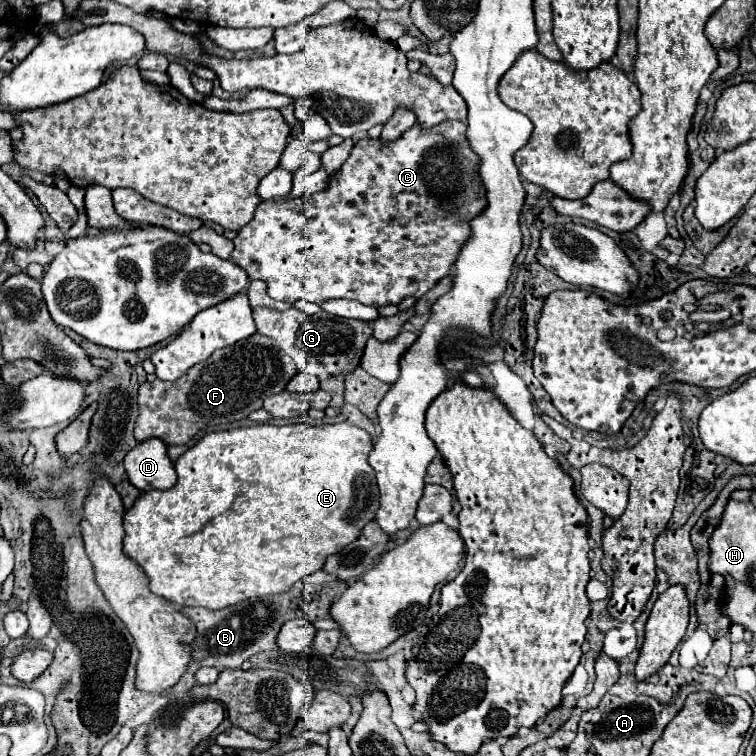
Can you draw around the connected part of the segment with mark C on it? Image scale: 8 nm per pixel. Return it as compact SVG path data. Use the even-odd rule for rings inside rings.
M444 121L432 129L420 129L414 125L400 139L392 143L380 143L376 139L362 139L352 147L352 153L346 159L346 163L328 179L328 187L324 191L314 193L310 197L298 197L292 201L284 201L284 203L262 201L254 213L254 219L248 225L244 225L238 231L236 239L232 241L234 243L232 261L238 263L248 273L250 279L266 281L268 295L272 299L280 299L288 303L296 303L298 299L306 299L312 303L324 303L328 299L354 299L364 305L384 307L384 305L398 305L404 297L420 299L442 277L450 275L452 259L456 259L456 251L460 243L464 243L464 239L468 239L470 235L468 219L472 219L472 215L478 215L484 209L484 203L486 203L484 187L480 183L480 177L476 175L476 165L478 165L478 159L474 151L470 149L470 143L466 139L466 123L462 121Z

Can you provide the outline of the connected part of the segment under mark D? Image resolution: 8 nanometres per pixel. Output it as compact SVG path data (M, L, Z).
M148 439L138 443L124 457L124 467L128 473L128 481L138 487L142 493L152 489L170 489L176 485L174 463L168 457L162 439Z

